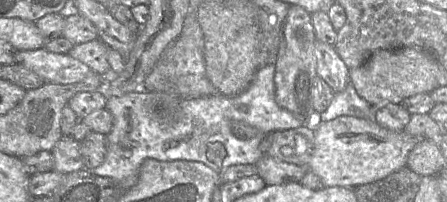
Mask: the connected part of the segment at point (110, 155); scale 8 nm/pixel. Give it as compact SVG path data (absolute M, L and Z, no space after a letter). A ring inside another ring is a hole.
M274 64L258 68L250 86L232 97L214 94L191 100L176 100L176 97L166 93L142 89L120 97L107 97L105 109L113 116L112 129L106 135L107 154L103 163L91 171L97 176L114 179L138 176L141 164L149 158L160 161L197 161L220 175L233 165L255 164L263 156L259 149L263 137L238 139L232 133L232 122L244 122L264 134L305 126L306 123L277 104L274 74Z

